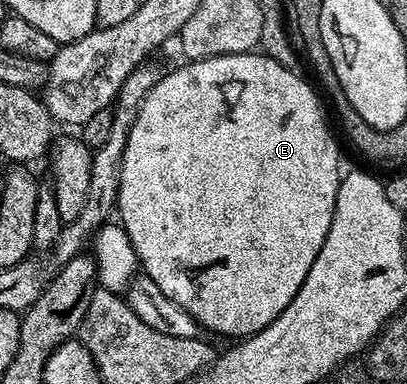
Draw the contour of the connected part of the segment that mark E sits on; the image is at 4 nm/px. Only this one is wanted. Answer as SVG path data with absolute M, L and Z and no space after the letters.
M262 51L188 61L181 69L168 74L165 72L161 76L145 97L133 127L129 130L125 153L122 155L121 179L115 205L115 212L118 215L120 213L119 224L124 226L126 235L130 235L130 243L134 243L139 268L147 277L154 279L154 283L158 283L166 299L174 299L182 311L194 315L201 330L208 332L209 329L224 337L243 339L253 337L274 323L274 319L278 319L278 315L290 307L290 299L298 295L314 259L318 259L318 251L322 251L322 243L326 243L326 231L330 231L330 219L334 215L334 203L342 176L340 149L332 138L328 117L320 106L321 94L316 94L300 75L295 69L282 67L282 63L267 57Z

